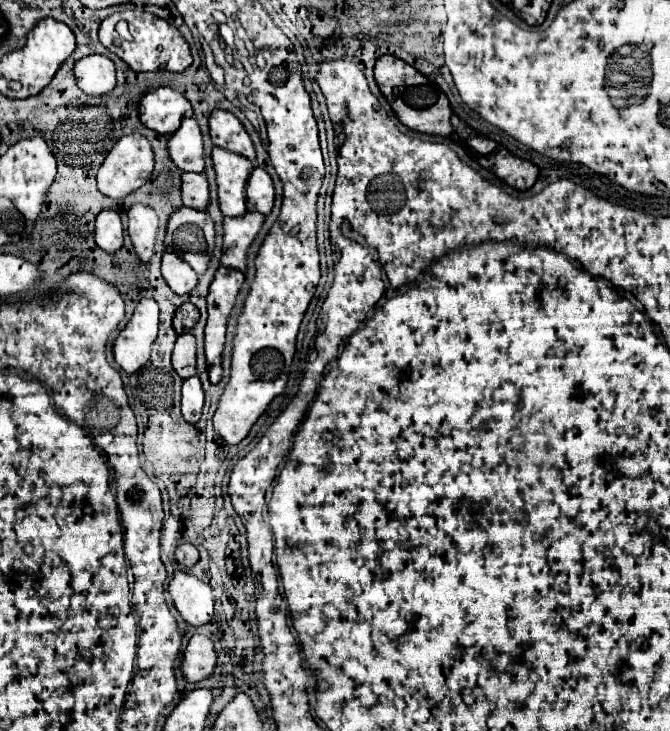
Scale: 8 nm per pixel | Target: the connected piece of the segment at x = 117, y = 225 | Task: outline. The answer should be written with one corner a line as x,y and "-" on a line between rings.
101,210
95,218
95,242
105,252
117,252
123,246
121,218
115,210

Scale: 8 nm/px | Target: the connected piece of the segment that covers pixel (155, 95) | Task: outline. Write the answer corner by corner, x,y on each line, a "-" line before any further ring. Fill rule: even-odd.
173,88
149,90
139,102
141,122
157,134
173,134
185,116
193,116
191,104

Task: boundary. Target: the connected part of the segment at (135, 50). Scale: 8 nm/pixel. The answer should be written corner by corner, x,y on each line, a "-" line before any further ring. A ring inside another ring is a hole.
123,10
107,16
101,26
99,26
99,42
115,52
121,60
125,60
135,72
153,72
153,70
169,70
169,72
183,72
185,68
191,66
191,50
185,38
179,34
175,26
165,22
163,18
157,18
151,12
143,10
-
119,20
129,22
129,32
131,32
131,42
123,40
115,26

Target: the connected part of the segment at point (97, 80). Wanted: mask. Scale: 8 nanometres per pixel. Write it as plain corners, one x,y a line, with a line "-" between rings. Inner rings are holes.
89,54
75,62
77,86
87,94
107,94
115,88
115,66
105,54

